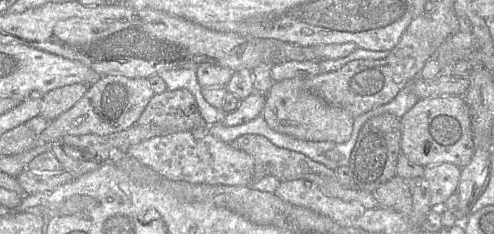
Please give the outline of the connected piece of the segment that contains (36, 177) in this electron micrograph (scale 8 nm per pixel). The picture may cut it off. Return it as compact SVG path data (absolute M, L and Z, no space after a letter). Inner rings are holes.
M26 168L16 178L25 195L34 195L52 191L61 185L72 182L75 177L67 171L36 172Z

